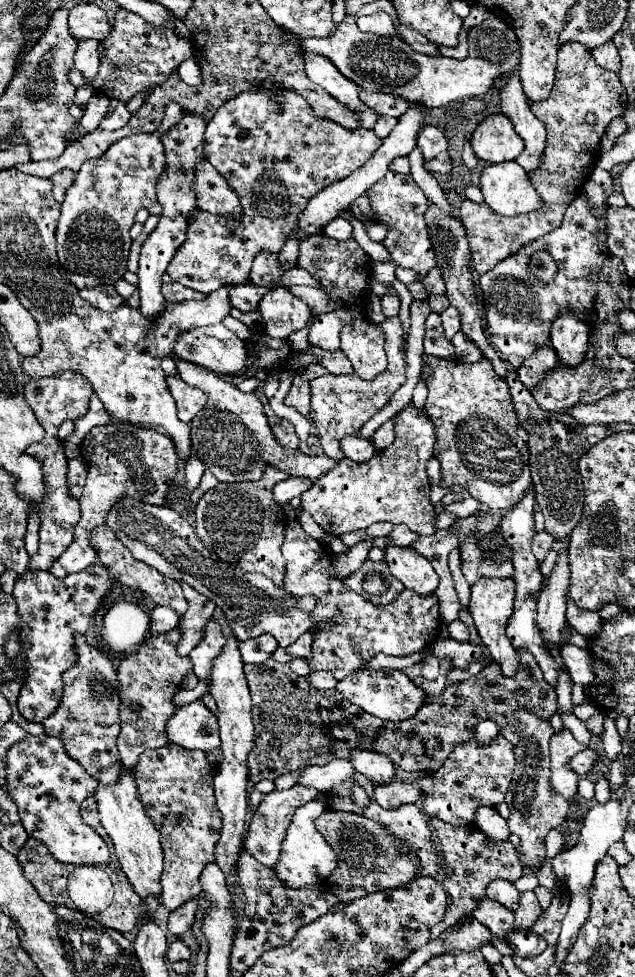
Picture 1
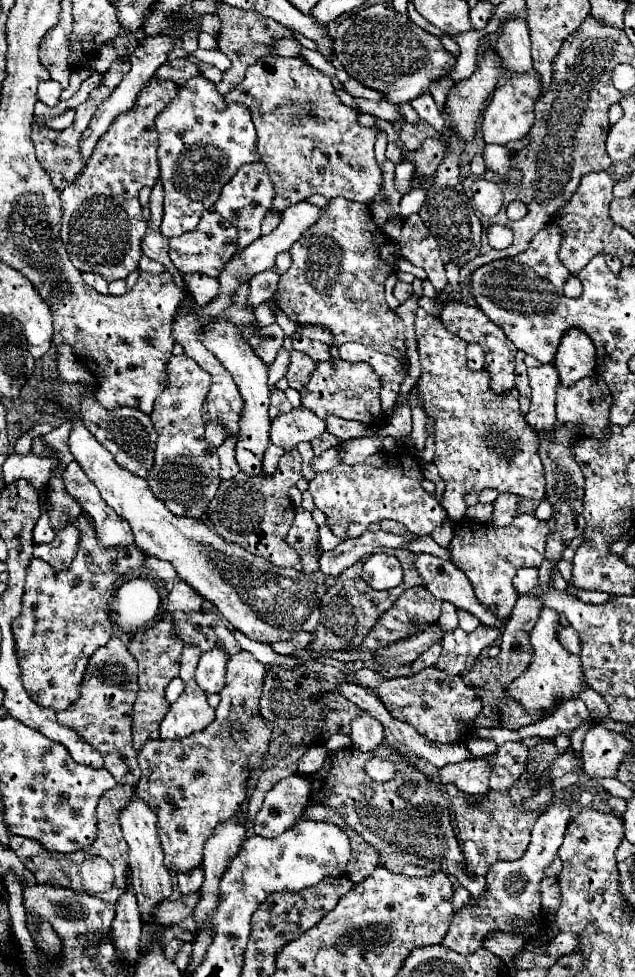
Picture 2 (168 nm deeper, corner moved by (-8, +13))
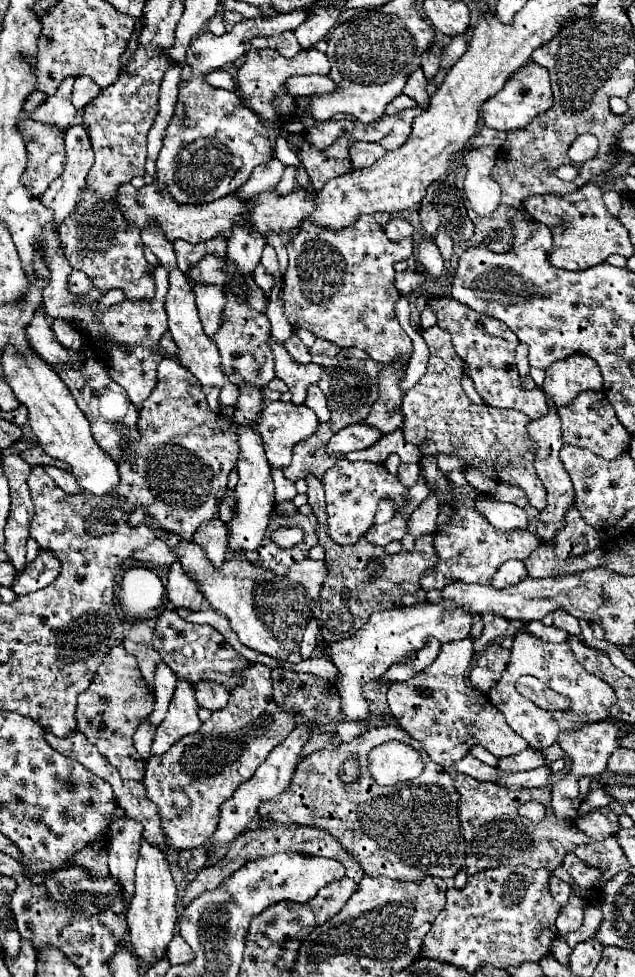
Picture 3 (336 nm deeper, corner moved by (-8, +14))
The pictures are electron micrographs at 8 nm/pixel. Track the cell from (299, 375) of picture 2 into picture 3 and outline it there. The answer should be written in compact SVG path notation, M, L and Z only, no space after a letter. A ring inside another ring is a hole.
M296 333L290 335L290 339L284 343L286 351L298 361L298 363L310 363L310 353L308 353L308 347L300 341L300 337Z

